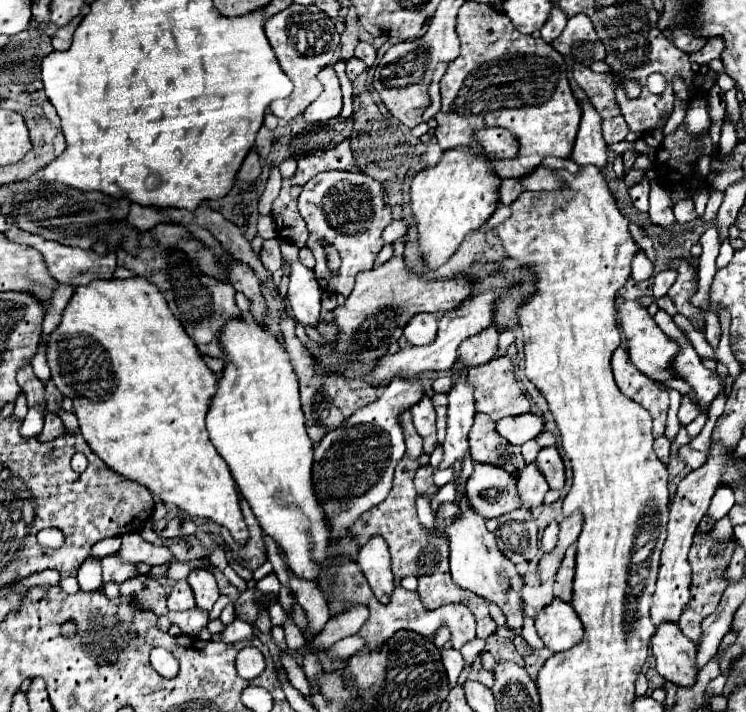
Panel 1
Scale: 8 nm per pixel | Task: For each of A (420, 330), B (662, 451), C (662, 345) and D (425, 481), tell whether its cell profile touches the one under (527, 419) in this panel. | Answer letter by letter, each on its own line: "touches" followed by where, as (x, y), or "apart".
A: apart
B: apart
C: apart
D: apart

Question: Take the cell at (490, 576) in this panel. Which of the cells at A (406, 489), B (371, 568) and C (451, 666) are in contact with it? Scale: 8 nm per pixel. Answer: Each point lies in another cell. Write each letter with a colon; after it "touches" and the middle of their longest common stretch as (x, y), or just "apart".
A: touches (450, 572)
B: apart
C: apart

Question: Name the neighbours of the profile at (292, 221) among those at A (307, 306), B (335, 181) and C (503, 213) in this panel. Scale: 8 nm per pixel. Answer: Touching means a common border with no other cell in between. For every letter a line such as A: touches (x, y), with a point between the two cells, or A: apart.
A: touches (289, 242)
B: touches (303, 219)
C: apart

